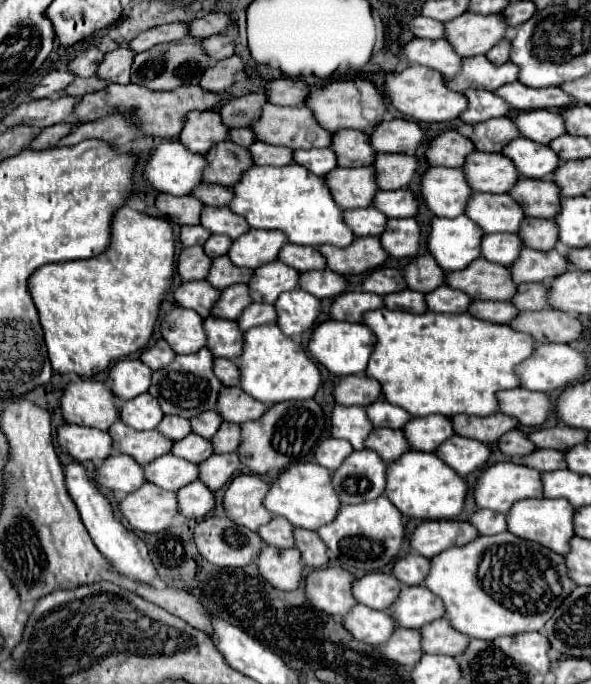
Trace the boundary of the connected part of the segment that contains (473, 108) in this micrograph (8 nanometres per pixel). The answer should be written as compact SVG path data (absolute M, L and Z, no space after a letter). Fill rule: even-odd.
M465 90L463 96L467 98L467 110L459 114L459 118L467 124L479 124L489 118L507 116L511 106L503 102L499 96L487 92L487 90Z

